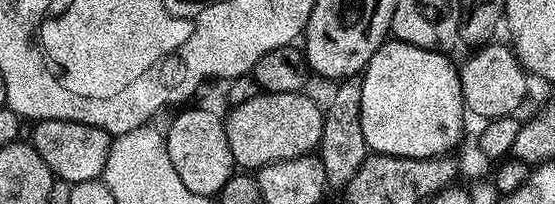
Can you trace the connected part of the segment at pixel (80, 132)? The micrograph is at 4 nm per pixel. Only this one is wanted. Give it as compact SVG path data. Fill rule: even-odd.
M40 119L33 124L32 142L36 153L44 157L44 165L54 174L55 180L73 185L101 180L108 161L112 136L105 127L84 125L76 119Z

